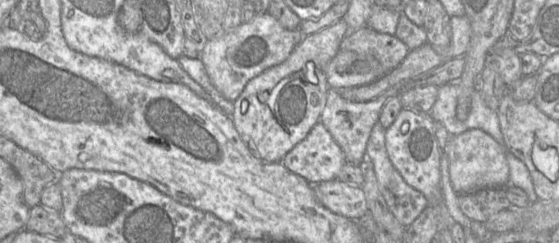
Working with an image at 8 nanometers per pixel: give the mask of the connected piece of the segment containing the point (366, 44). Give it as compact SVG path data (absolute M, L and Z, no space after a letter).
M367 25L345 36L340 50L374 57L386 72L396 68L409 52L407 45L395 35L379 33Z

